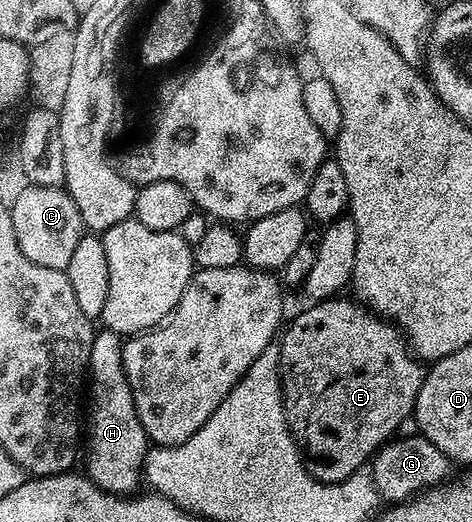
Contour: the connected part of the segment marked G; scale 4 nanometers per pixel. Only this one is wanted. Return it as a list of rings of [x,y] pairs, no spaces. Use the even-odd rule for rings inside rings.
[[[413,433],[405,439],[400,438],[396,437],[385,443],[370,460],[370,470],[381,500],[392,505],[411,500],[422,491],[440,486],[454,470],[452,460],[448,459],[446,453],[442,453],[442,449],[438,449],[438,445],[431,443],[424,435]]]

